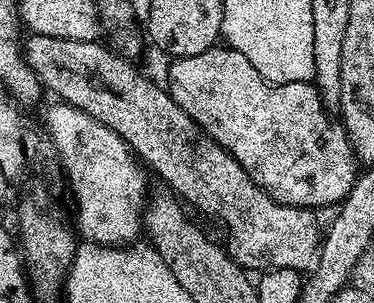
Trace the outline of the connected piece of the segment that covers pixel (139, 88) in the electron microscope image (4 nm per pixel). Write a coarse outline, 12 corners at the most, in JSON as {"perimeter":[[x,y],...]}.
{"perimeter":[[29,34],[45,92],[114,129],[249,273],[307,272],[311,210],[271,199],[100,41]]}

